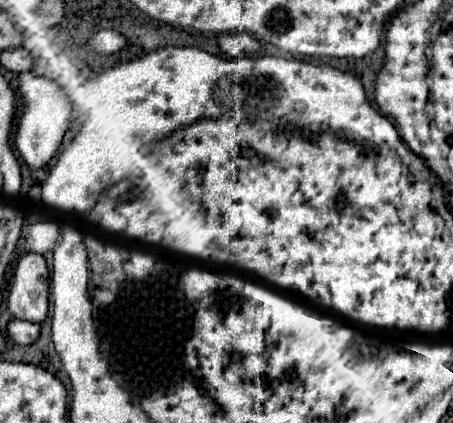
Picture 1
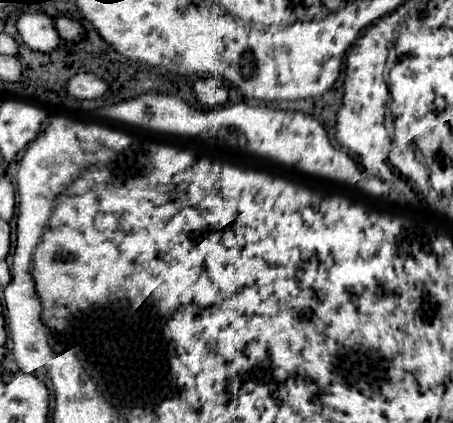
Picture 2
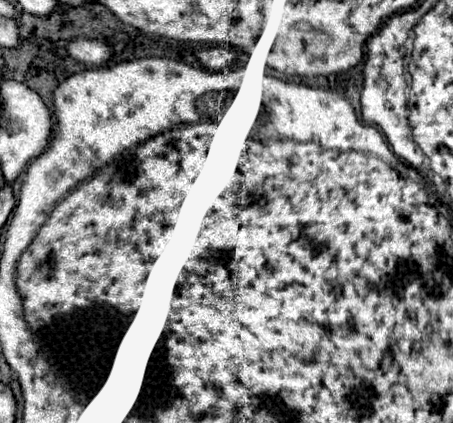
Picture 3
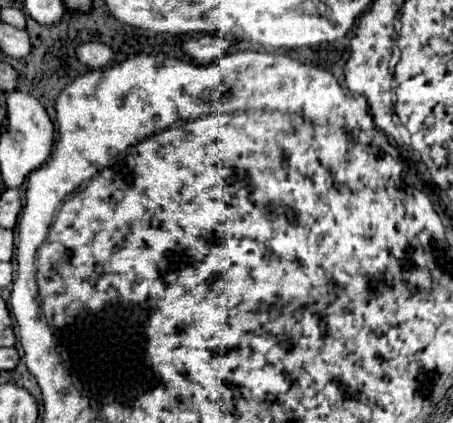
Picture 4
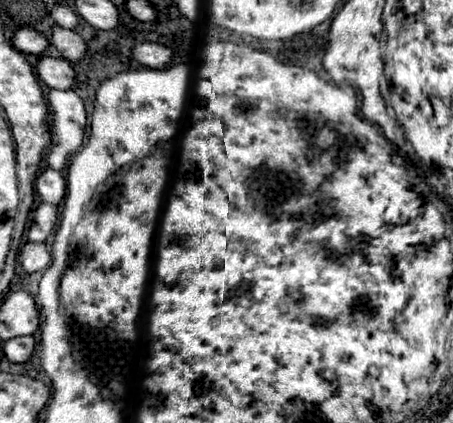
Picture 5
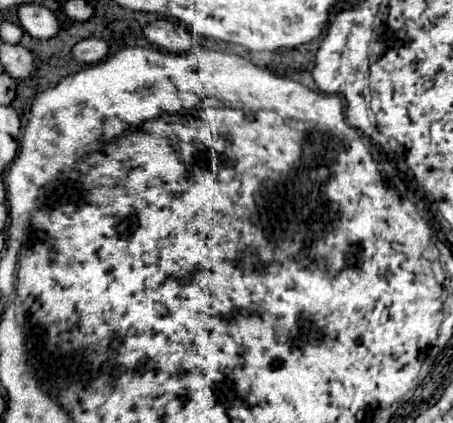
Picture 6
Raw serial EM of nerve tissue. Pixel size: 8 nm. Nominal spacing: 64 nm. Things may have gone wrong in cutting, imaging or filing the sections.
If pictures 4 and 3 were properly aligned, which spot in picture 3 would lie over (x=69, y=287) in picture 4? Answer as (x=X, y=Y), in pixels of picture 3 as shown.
(x=49, y=290)

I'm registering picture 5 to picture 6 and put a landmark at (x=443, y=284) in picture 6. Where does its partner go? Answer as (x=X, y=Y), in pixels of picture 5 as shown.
(x=452, y=278)

